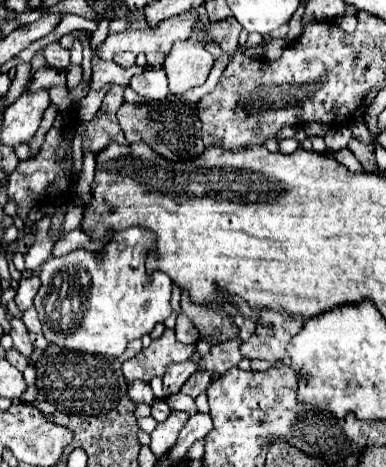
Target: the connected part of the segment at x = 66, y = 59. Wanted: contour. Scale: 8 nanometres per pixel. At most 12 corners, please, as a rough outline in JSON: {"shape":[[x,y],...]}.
{"shape":[[58,42],[44,48],[44,56],[52,68],[66,68],[70,52]]}

